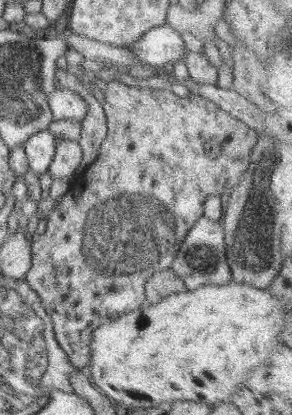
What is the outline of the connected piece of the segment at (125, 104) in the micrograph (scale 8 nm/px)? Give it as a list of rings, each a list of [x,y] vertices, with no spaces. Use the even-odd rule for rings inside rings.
[[[114,80],[114,91],[110,93],[114,95],[114,113],[120,115],[106,115],[107,117],[107,136],[100,148],[98,157],[92,164],[90,164],[84,172],[78,174],[73,179],[70,189],[62,199],[56,201],[52,212],[46,211],[47,227],[44,233],[34,233],[31,241],[31,257],[32,266],[27,272],[24,279],[30,284],[30,289],[42,300],[42,305],[46,308],[46,313],[51,320],[53,326],[53,333],[55,339],[60,347],[68,354],[68,359],[78,369],[86,370],[90,363],[90,354],[92,354],[92,347],[90,347],[91,332],[95,331],[100,325],[106,321],[124,313],[134,311],[140,307],[145,301],[144,283],[155,273],[171,268],[175,261],[175,255],[179,250],[187,232],[195,225],[195,222],[203,216],[206,199],[210,195],[220,196],[224,191],[230,191],[236,188],[238,181],[242,180],[248,166],[250,166],[251,153],[258,141],[258,134],[255,130],[247,126],[244,122],[230,115],[228,112],[222,110],[213,101],[201,95],[190,94],[189,98],[182,99],[181,97],[170,91],[169,88],[156,90],[150,87],[136,88],[125,85],[124,83]],[[208,139],[220,139],[222,141],[222,155],[216,159],[210,159],[204,153],[204,143]]]

